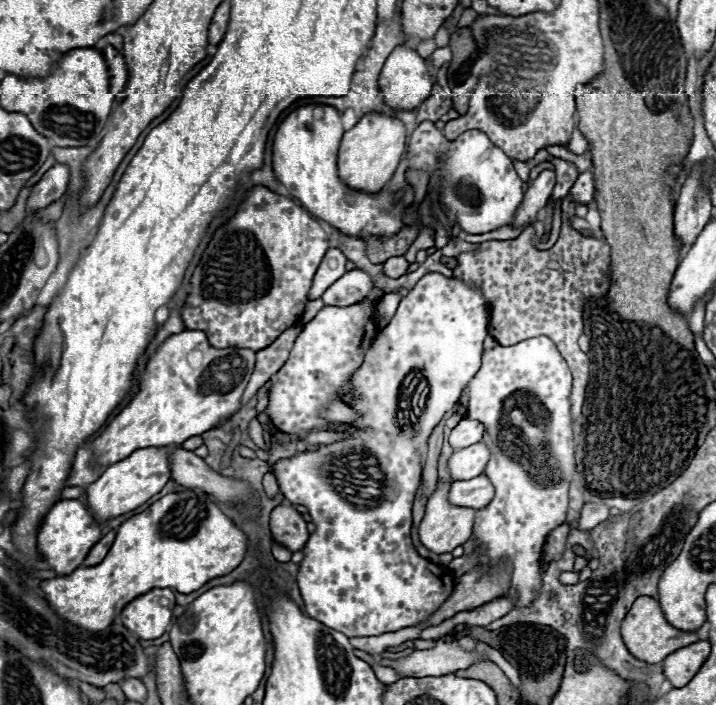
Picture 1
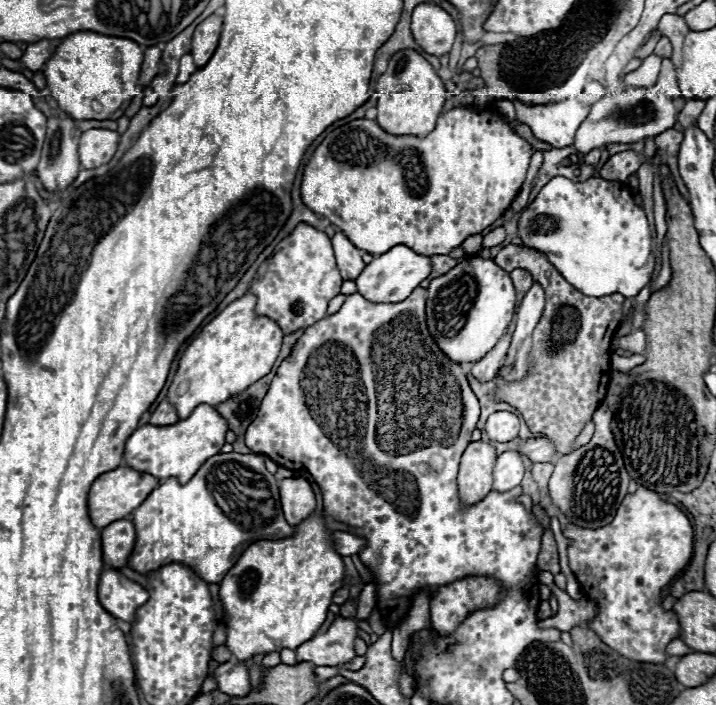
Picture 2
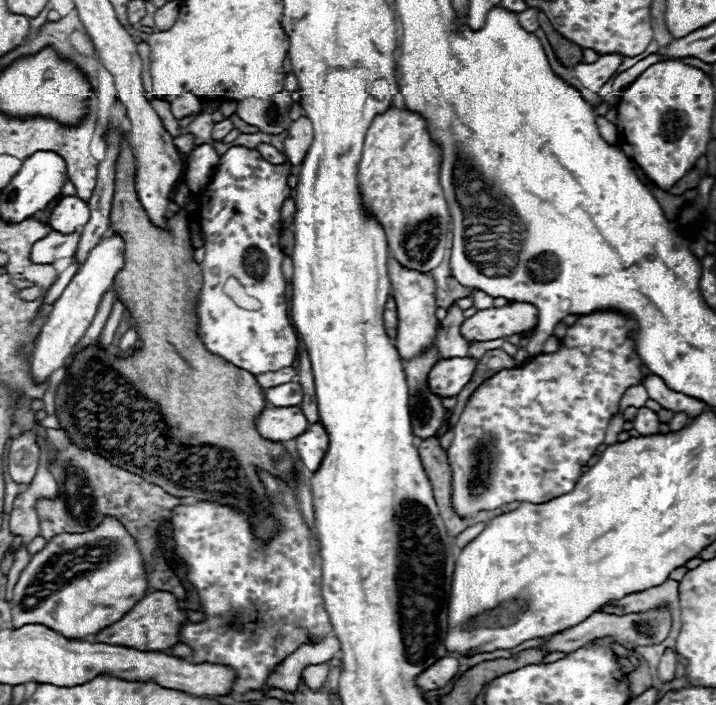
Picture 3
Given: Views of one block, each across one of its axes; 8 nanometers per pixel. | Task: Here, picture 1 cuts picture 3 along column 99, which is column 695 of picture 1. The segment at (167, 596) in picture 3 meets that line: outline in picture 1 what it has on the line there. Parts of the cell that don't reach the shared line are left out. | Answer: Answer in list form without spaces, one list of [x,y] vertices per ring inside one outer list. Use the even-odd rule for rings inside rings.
[[[640,596],[634,602],[634,606],[628,610],[626,618],[622,620],[622,638],[624,638],[624,644],[630,650],[630,654],[648,664],[658,664],[672,652],[698,642],[696,632],[680,632],[680,630],[672,628],[664,618],[664,614],[658,606],[658,600],[654,600],[650,596]]]

